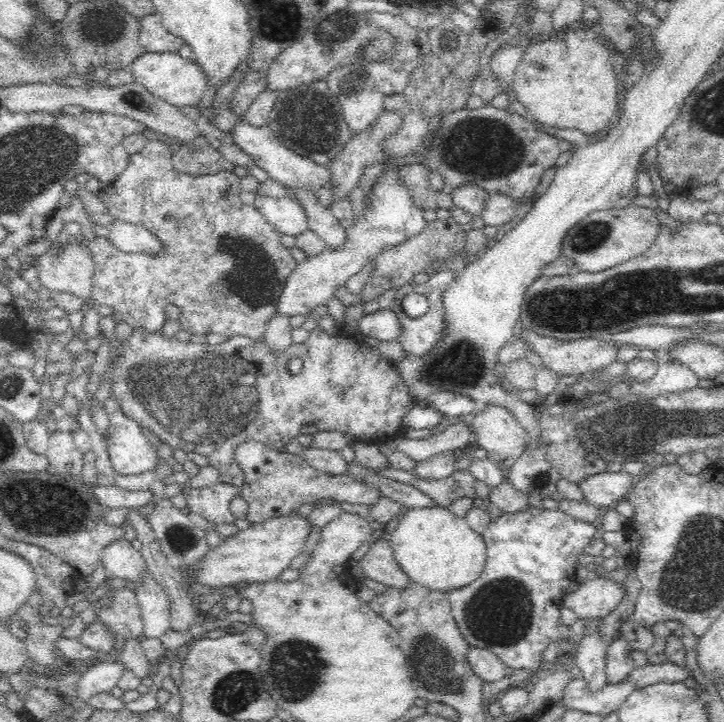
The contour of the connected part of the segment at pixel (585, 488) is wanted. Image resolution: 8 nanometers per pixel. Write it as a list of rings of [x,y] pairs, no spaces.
[[[625,471],[604,472],[580,482],[577,486],[584,493],[586,503],[598,507],[601,511],[613,508],[620,501],[627,499],[635,486],[634,476]]]

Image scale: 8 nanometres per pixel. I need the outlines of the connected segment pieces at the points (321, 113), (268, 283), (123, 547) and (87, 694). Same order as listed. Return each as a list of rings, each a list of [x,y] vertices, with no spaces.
[[[325,80],[278,93],[267,127],[284,146],[322,165],[333,161],[352,138],[338,98],[330,93]]]
[[[147,137],[144,148],[136,154],[130,155],[127,167],[120,176],[116,177],[109,185],[103,187],[103,193],[100,194],[100,200],[107,208],[106,212],[110,213],[116,219],[124,222],[142,225],[146,230],[152,232],[152,236],[158,239],[164,250],[160,254],[151,255],[148,253],[125,253],[122,252],[91,252],[95,262],[95,271],[91,282],[91,298],[93,298],[97,307],[110,306],[115,312],[120,312],[123,321],[127,322],[134,329],[143,328],[144,330],[154,331],[161,330],[165,323],[164,309],[168,305],[176,305],[180,309],[179,323],[182,330],[190,334],[220,334],[224,338],[232,336],[244,336],[246,338],[263,338],[263,334],[268,326],[268,322],[274,318],[277,313],[276,306],[278,298],[282,292],[284,282],[296,268],[296,260],[289,253],[289,249],[282,245],[280,234],[274,230],[268,221],[260,214],[260,211],[254,205],[246,205],[240,199],[240,177],[232,172],[222,171],[216,174],[190,176],[180,174],[173,166],[173,151],[169,143],[161,141],[158,137]]]
[[[125,538],[114,540],[102,550],[101,565],[106,578],[140,583],[145,572],[145,560],[136,543]]]
[[[119,659],[91,663],[78,679],[77,698],[87,703],[94,695],[110,692],[114,686],[117,686],[126,669],[128,668]]]

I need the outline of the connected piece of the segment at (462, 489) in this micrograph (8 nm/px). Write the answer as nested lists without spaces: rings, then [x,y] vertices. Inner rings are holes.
[[[392,467],[378,474],[382,478],[415,487],[430,497],[439,507],[447,508],[455,500],[464,497],[474,498],[476,478],[472,477],[467,469],[454,472],[452,476],[436,481],[422,480],[410,471],[397,470]]]

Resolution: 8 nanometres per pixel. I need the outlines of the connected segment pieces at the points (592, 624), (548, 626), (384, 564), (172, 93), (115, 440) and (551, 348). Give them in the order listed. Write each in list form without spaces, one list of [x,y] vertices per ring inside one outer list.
[[[590,619],[577,652],[571,653],[575,657],[575,665],[580,669],[580,674],[590,690],[600,690],[607,684],[605,662],[609,643],[598,633],[600,624],[600,619]]]
[[[528,506],[520,514],[502,514],[492,519],[481,534],[486,545],[486,562],[480,578],[470,586],[447,594],[453,619],[466,642],[478,649],[491,650],[514,670],[525,668],[534,673],[544,669],[547,664],[541,656],[549,644],[561,640],[559,644],[566,650],[571,631],[560,619],[562,597],[575,581],[578,556],[594,541],[594,534],[596,528],[588,522],[579,522],[560,510],[540,510],[534,506]]]
[[[382,537],[372,540],[371,547],[356,568],[363,573],[368,583],[374,581],[386,587],[404,589],[411,582],[394,558],[391,542]]]
[[[176,52],[144,53],[128,67],[135,81],[150,94],[178,108],[198,107],[208,90],[208,78],[202,67],[193,59],[184,59]]]
[[[112,395],[106,400],[104,409],[109,420],[104,438],[114,471],[122,476],[130,477],[138,477],[140,474],[156,471],[157,464],[161,461],[157,456],[157,450],[144,437],[143,428],[120,410],[120,405],[116,403],[116,399]]]
[[[524,330],[521,340],[542,358],[543,366],[549,368],[554,374],[562,377],[579,375],[598,369],[606,369],[612,362],[618,361],[616,353],[620,346],[613,342],[606,342],[599,338],[579,338],[576,340],[560,340],[552,337],[542,336],[530,330]]]

